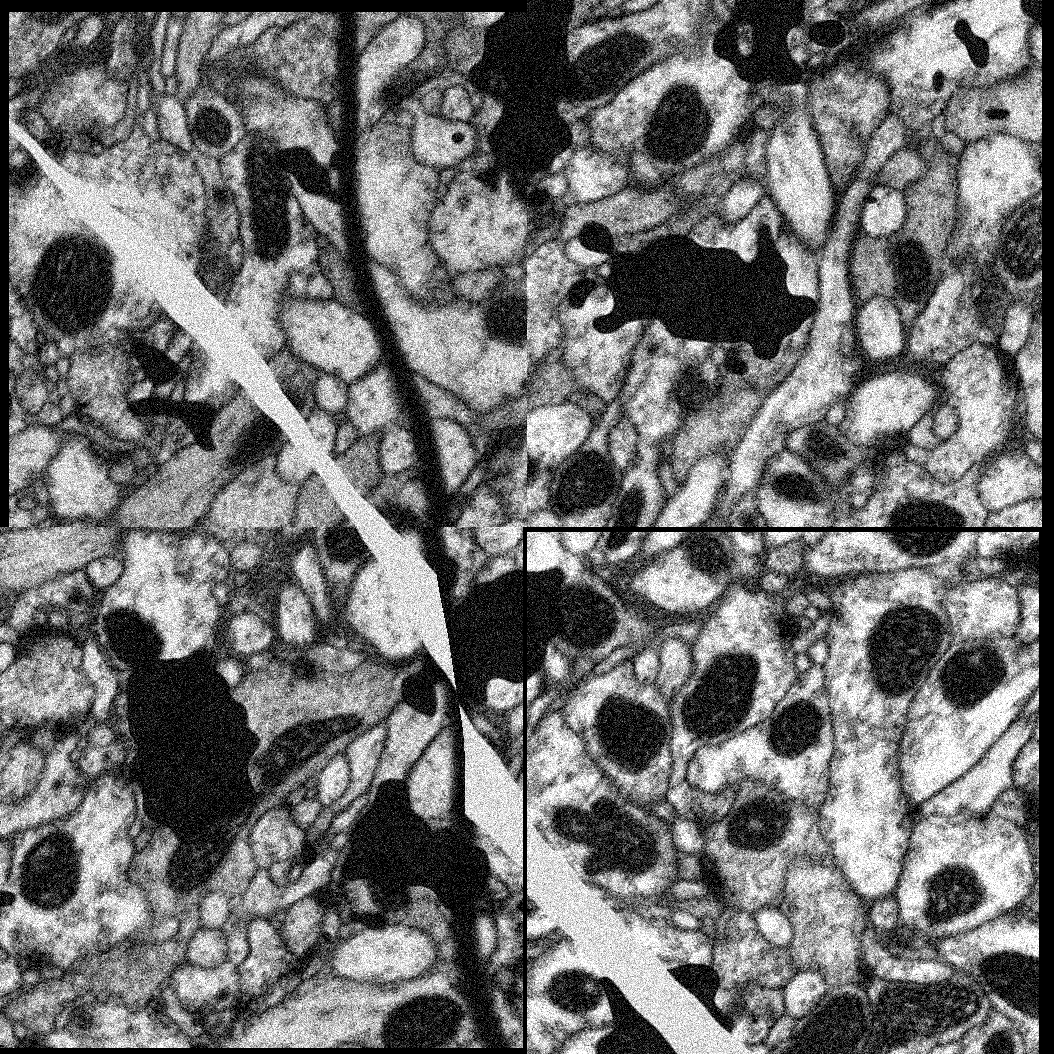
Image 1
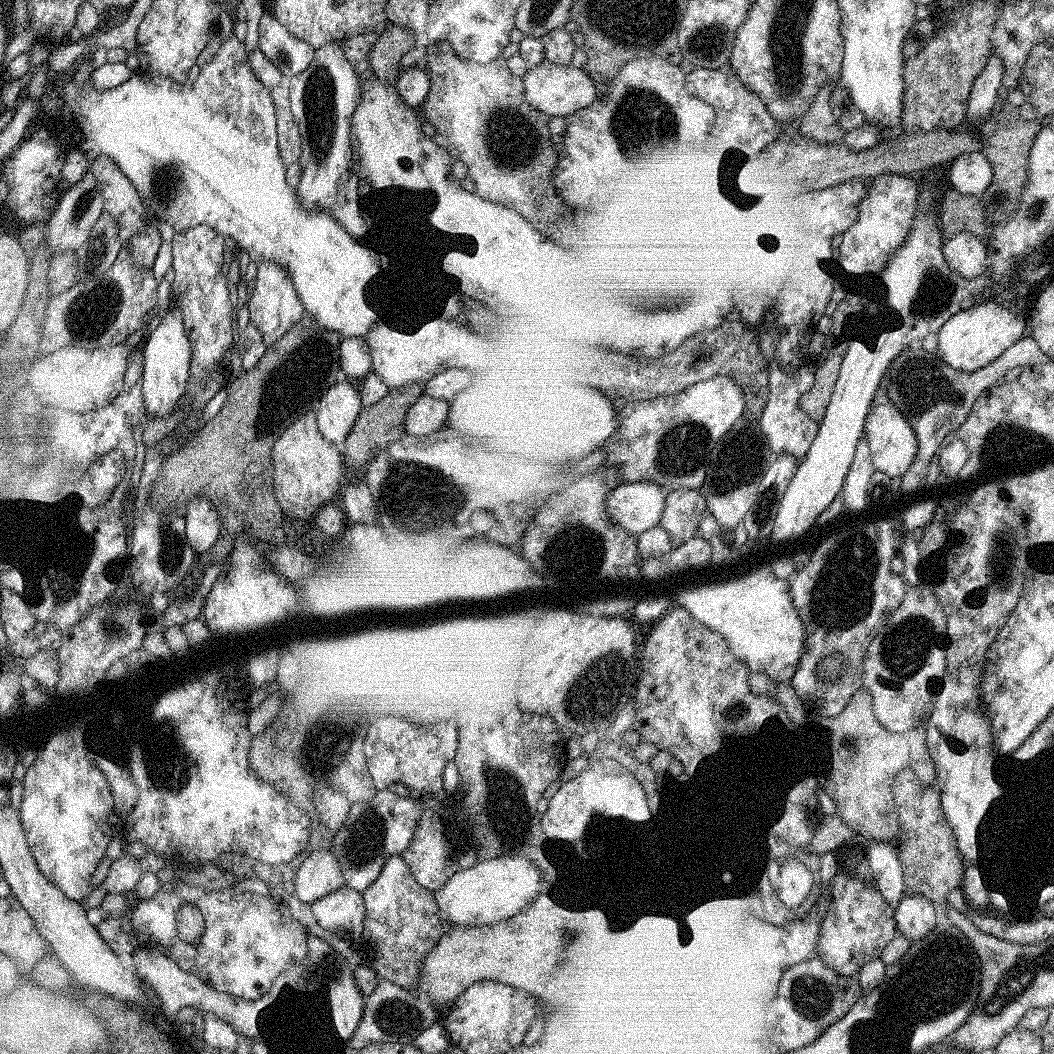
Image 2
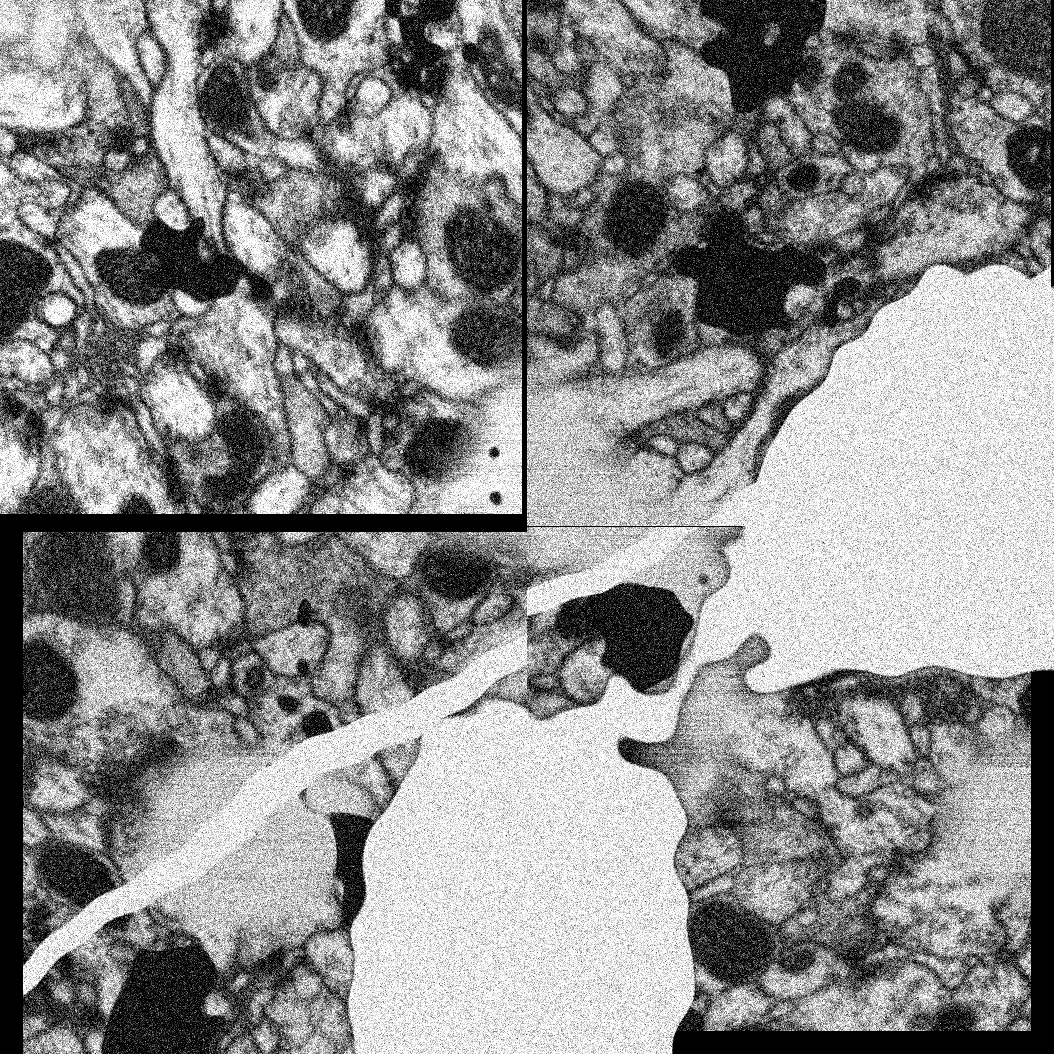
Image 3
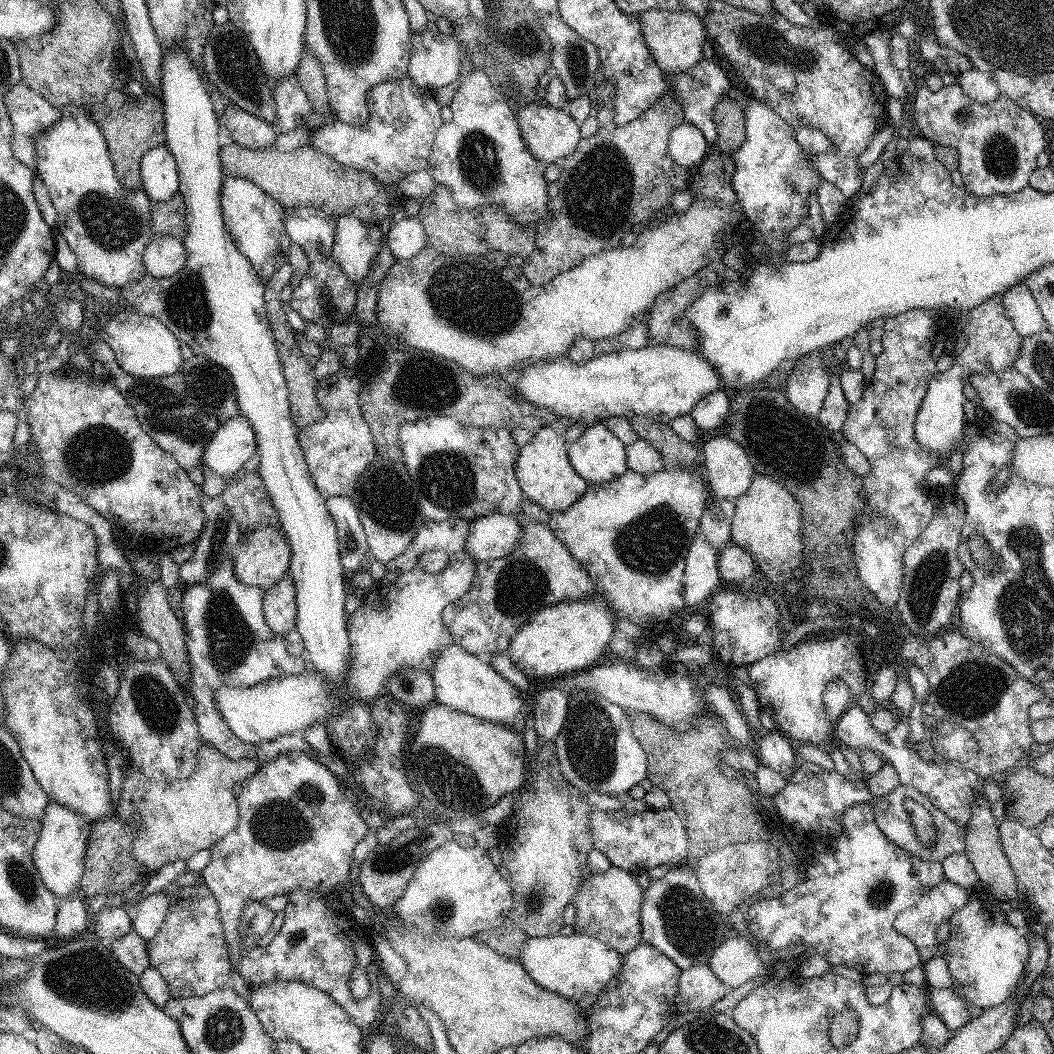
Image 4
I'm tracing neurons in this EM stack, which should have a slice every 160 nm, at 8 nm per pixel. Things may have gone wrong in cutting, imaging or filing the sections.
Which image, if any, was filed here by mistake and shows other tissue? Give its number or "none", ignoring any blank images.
none

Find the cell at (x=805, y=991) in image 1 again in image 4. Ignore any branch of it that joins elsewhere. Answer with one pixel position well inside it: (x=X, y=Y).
(x=113, y=923)

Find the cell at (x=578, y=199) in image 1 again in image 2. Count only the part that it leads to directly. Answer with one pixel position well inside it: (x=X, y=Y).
(x=744, y=126)

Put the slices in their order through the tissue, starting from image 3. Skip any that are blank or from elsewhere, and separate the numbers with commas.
3, 4, 2, 1

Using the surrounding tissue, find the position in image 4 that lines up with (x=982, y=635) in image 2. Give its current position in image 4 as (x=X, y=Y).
(x=81, y=677)

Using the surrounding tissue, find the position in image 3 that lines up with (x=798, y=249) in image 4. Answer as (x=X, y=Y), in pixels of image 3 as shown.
(x=818, y=250)

